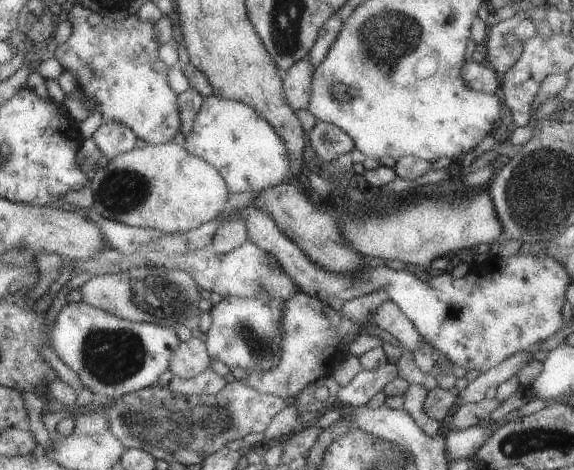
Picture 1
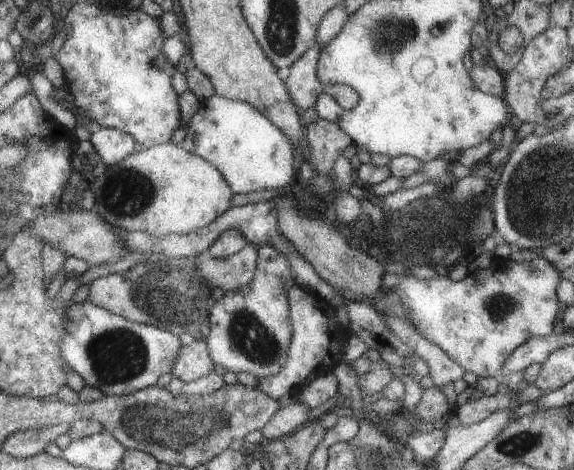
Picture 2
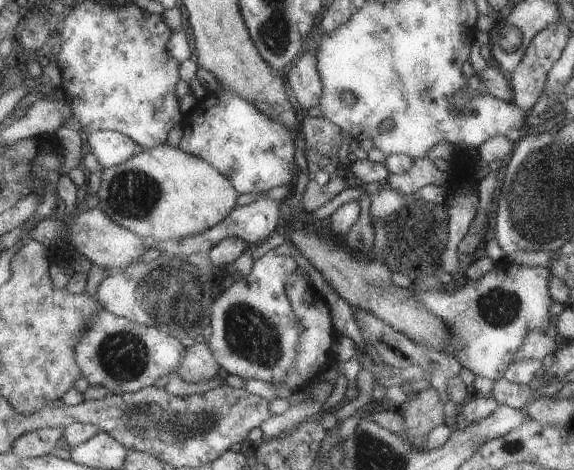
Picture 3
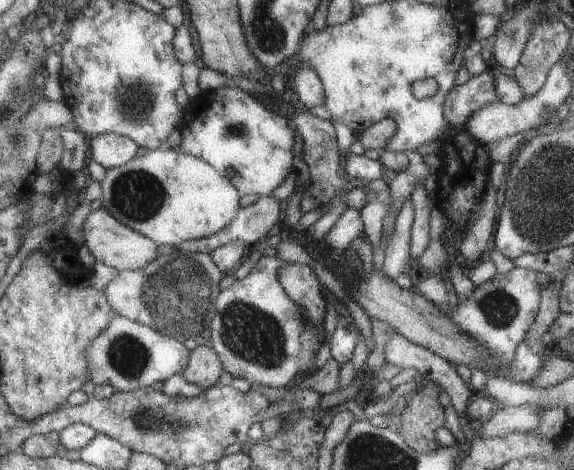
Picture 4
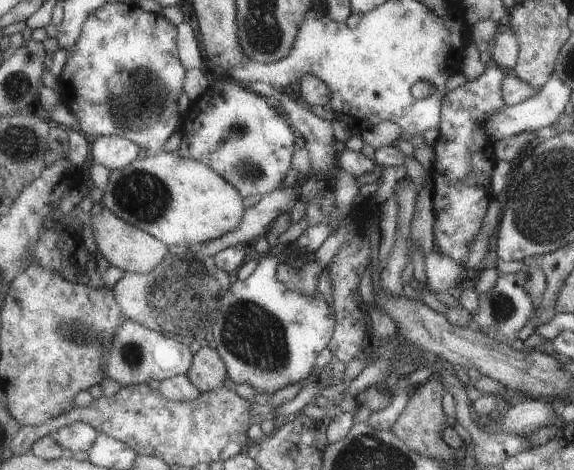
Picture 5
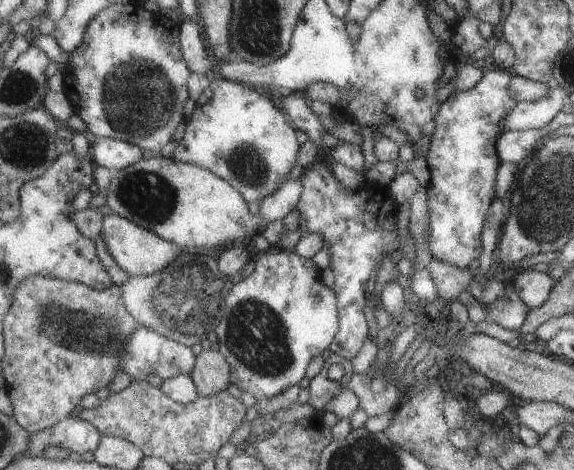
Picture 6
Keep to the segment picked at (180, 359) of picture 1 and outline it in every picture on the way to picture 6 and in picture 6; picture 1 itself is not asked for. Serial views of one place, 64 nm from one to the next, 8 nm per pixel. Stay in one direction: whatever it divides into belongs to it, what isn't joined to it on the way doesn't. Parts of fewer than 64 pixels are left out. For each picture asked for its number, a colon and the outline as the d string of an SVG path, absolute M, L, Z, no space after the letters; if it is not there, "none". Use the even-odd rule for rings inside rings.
2: M195 340L189 346L181 346L181 354L177 356L177 362L173 362L173 376L181 378L185 382L193 382L197 378L205 378L215 368L213 356L209 352L207 342Z
3: M193 344L185 350L185 358L177 368L177 376L183 378L183 382L187 384L197 384L209 378L217 378L219 370L221 364L217 364L217 360L213 358L209 344Z
4: M207 344L191 350L189 362L185 370L181 370L181 376L191 384L201 384L205 386L205 390L209 390L219 384L223 370L225 370L225 364L221 364L217 352Z
5: M199 348L199 352L193 358L193 368L187 372L191 382L201 388L203 394L213 392L221 388L225 378L229 376L229 368L225 364L225 358L213 348Z
6: M203 350L197 356L197 366L191 372L191 378L201 396L215 396L225 392L225 388L233 382L231 372L233 366L227 362L225 354L219 350Z

